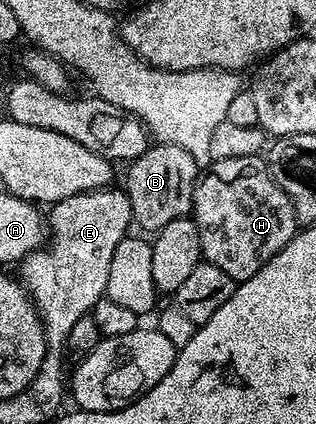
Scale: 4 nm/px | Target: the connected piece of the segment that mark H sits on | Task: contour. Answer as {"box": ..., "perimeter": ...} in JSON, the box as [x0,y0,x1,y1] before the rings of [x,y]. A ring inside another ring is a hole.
{"box":[191,155,299,284],"perimeter":[[[261,155],[212,160],[198,174],[193,186],[191,218],[199,229],[202,260],[223,269],[223,273],[227,273],[227,277],[231,277],[236,284],[255,277],[255,273],[259,273],[259,269],[263,269],[263,265],[267,265],[267,261],[271,261],[271,257],[275,257],[299,230],[295,209],[287,193],[275,185],[269,164]]]}

